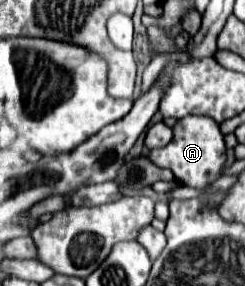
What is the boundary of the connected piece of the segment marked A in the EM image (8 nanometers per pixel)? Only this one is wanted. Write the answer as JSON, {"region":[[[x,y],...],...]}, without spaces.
{"region":[[[186,116],[174,126],[174,138],[164,148],[146,150],[146,158],[160,168],[172,170],[180,184],[196,190],[206,190],[222,176],[226,166],[224,134],[220,132],[218,124],[206,116]]]}

